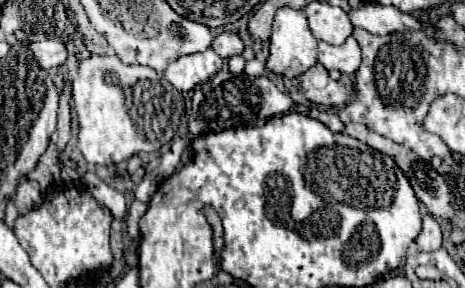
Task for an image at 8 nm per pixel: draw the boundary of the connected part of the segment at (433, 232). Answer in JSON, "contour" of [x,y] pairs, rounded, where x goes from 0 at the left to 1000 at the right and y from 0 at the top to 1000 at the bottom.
{"contour":[[[912,747],[908,753],[908,802],[895,830],[899,872],[938,872],[951,851],[951,809],[946,788],[938,774],[938,760],[929,747]]]}

